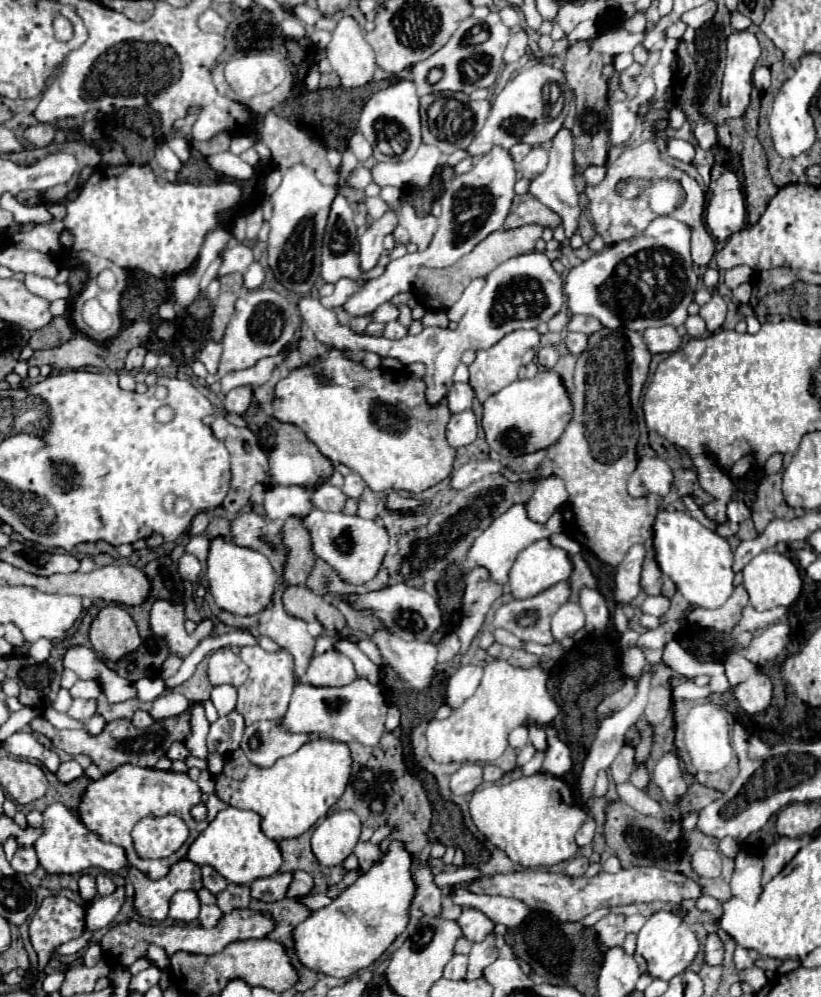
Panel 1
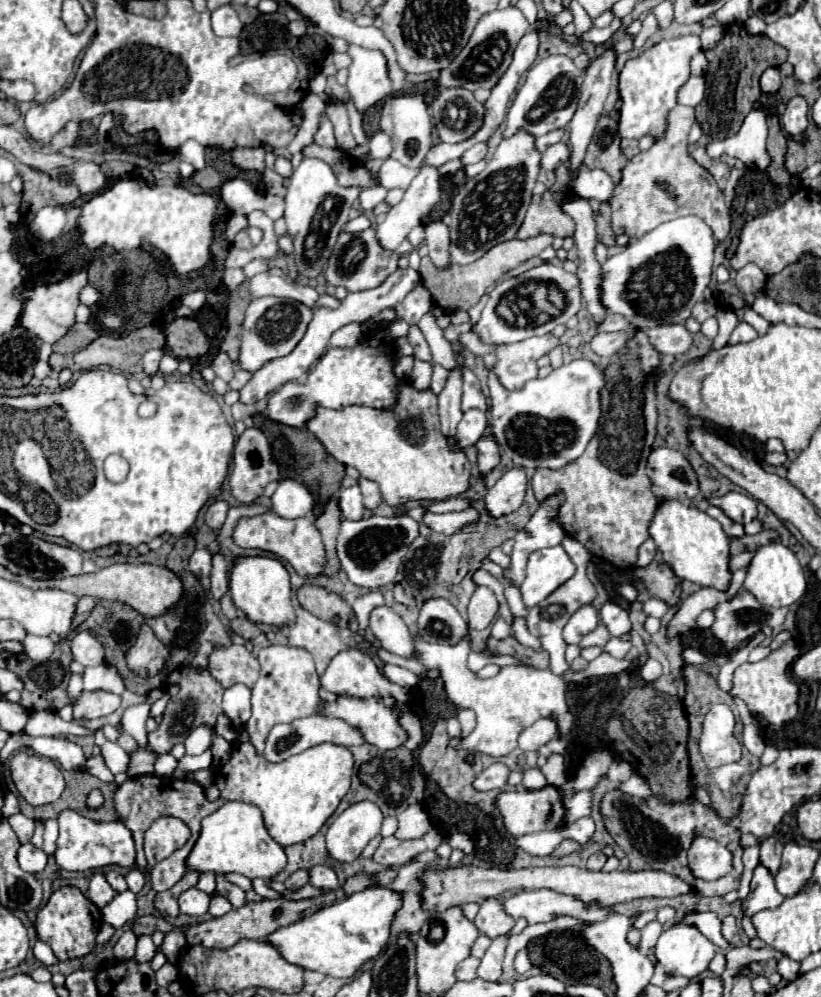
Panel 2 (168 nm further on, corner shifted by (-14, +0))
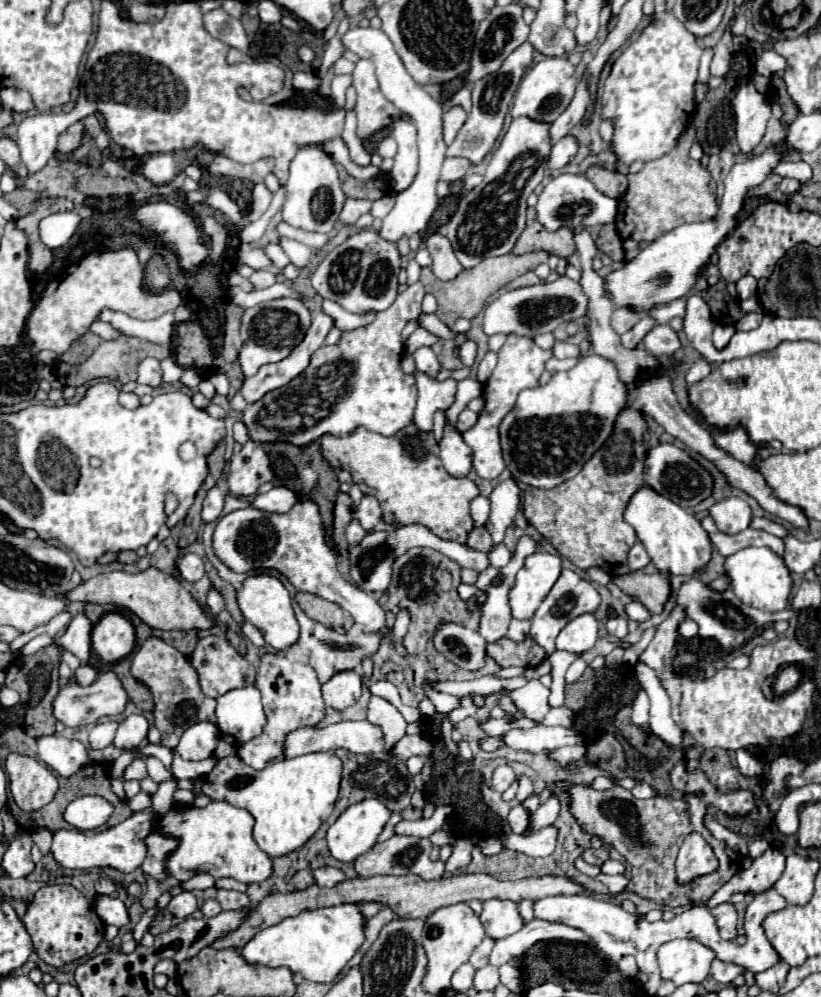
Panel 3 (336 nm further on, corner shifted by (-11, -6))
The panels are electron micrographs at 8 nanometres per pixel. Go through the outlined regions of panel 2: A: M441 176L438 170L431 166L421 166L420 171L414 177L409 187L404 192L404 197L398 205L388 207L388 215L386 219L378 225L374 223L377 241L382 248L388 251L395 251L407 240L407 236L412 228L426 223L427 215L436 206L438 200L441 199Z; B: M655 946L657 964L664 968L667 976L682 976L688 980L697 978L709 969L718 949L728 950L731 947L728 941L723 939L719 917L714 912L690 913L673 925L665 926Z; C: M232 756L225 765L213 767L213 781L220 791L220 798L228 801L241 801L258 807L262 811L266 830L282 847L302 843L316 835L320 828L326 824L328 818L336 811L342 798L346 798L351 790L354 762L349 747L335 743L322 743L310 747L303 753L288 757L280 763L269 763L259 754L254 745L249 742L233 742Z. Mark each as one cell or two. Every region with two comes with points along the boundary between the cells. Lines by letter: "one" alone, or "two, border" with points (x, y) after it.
A: one
B: two, border (678, 920), (693, 924), (718, 948)
C: one

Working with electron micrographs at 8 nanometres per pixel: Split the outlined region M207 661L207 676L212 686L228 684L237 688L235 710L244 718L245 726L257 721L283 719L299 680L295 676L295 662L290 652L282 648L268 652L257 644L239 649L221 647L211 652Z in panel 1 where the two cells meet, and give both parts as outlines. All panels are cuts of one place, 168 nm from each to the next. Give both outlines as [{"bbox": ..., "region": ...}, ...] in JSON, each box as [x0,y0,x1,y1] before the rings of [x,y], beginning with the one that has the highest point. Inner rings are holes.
[{"bbox":[235,644,299,726],"region":[[[257,644],[239,648],[238,652],[249,668],[246,682],[237,688],[235,707],[236,712],[244,718],[245,726],[250,726],[257,721],[283,719],[293,689],[299,680],[295,676],[293,655],[282,648],[275,652],[268,652]]]},{"bbox":[207,647,249,687],"region":[[[221,647],[207,657],[207,676],[212,686],[232,685],[240,687],[248,678],[249,668],[238,652],[238,649]]]}]

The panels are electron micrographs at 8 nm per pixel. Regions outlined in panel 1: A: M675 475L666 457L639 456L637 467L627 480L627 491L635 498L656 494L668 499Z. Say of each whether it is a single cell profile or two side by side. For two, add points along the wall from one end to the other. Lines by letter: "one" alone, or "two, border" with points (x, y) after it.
A: one

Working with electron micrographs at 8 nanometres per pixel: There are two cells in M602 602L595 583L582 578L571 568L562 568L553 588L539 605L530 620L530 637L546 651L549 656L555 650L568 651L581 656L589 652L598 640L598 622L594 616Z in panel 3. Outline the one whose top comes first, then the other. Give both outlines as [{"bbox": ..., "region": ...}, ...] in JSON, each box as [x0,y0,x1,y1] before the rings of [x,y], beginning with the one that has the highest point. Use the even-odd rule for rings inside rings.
[{"bbox":[530,568,602,656],"region":[[[562,568],[553,588],[539,605],[537,612],[530,620],[530,637],[546,651],[549,656],[556,650],[556,637],[561,629],[579,615],[594,614],[602,602],[602,597],[596,589],[595,583],[582,578],[571,568]]]},{"bbox":[556,613,598,656],"region":[[[586,613],[569,621],[556,637],[556,650],[581,656],[589,652],[598,640],[598,622],[594,614]]]}]

